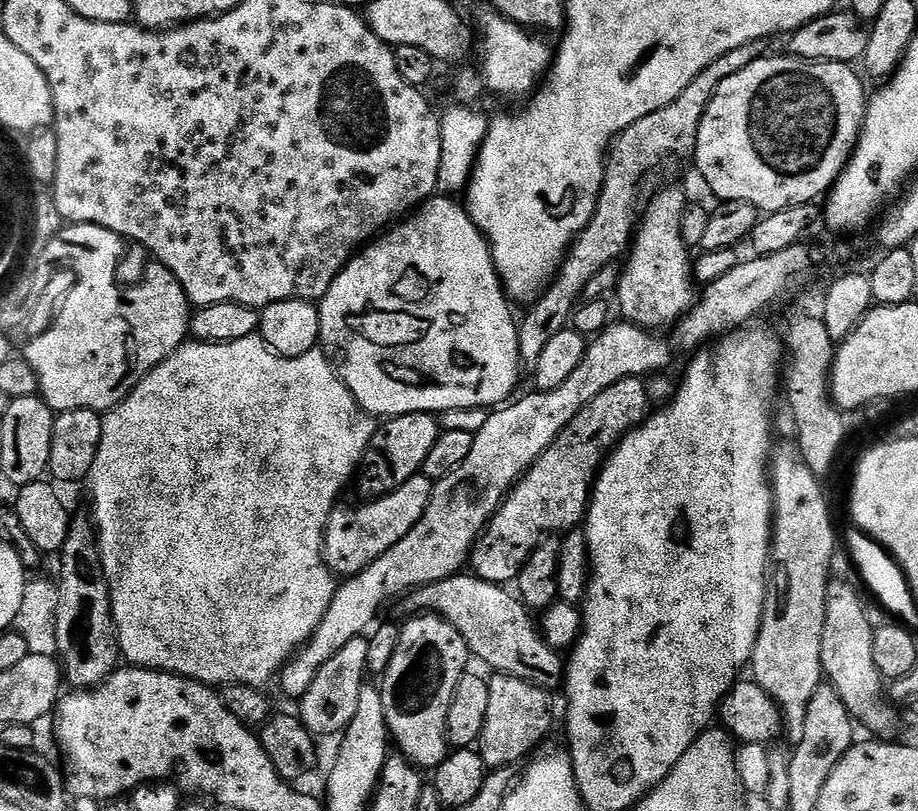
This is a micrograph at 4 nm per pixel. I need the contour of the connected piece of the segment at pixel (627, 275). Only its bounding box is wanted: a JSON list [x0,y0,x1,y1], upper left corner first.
[614,186,694,330]

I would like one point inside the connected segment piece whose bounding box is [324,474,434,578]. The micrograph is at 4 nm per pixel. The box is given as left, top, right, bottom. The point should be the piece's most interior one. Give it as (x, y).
(354, 537)

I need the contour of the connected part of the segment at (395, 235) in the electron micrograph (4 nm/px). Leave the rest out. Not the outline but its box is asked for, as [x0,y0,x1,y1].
[318,194,522,418]

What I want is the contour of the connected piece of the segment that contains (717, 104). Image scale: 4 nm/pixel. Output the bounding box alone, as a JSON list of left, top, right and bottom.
[694,54,866,214]

